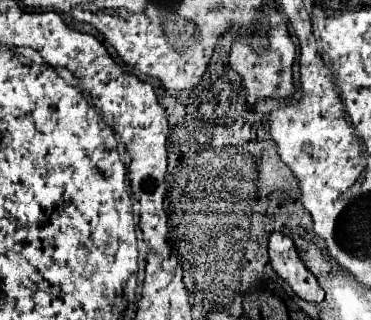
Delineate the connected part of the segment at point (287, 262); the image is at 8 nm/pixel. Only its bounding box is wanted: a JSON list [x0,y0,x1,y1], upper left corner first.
[268,231,324,303]

